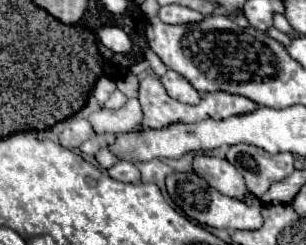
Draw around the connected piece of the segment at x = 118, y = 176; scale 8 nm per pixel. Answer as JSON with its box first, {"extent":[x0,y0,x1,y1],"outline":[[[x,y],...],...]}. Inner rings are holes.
{"extent":[107,160,141,182],"outline":[[[119,160],[115,166],[111,166],[109,170],[107,170],[107,174],[111,176],[111,178],[115,178],[115,180],[119,180],[119,182],[139,182],[139,178],[141,178],[141,174],[139,174],[139,170],[135,168],[135,164],[131,164],[131,162],[125,162],[125,160]]]}

